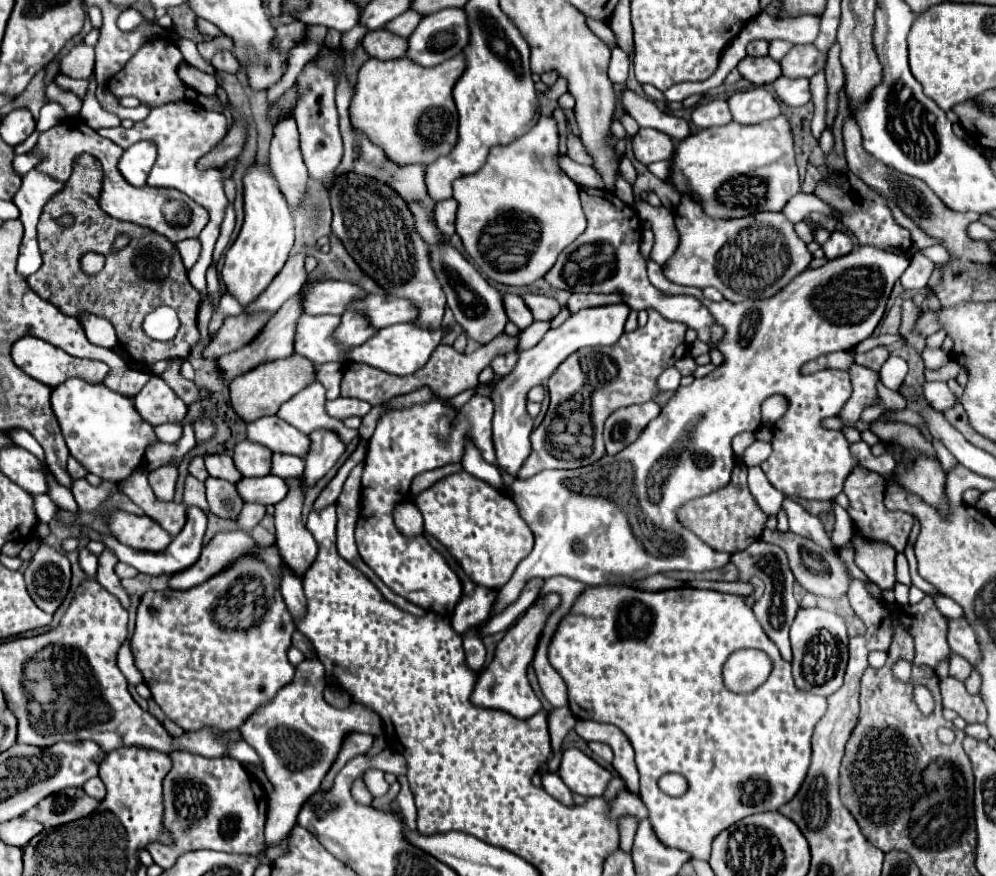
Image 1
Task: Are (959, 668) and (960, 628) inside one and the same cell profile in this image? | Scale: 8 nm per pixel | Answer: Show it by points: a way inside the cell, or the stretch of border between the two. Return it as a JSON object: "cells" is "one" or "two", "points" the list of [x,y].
{"cells":"two","points":[[951,654],[963,657],[974,669]]}

